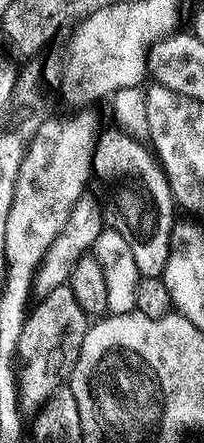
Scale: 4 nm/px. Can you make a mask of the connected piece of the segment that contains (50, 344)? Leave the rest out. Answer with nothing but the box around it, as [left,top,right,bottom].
[17,283,89,413]

